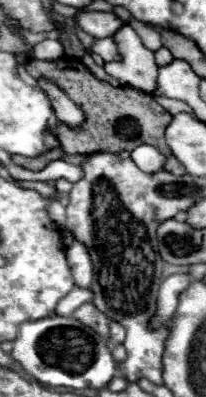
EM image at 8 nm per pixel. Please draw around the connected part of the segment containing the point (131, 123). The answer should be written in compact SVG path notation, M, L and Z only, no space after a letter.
M59 58L59 60L27 60L27 72L31 76L51 76L63 88L75 104L79 104L85 112L85 122L81 128L73 130L65 124L57 126L57 140L67 154L91 154L97 150L107 152L131 152L141 144L155 146L167 158L167 170L175 174L185 174L185 168L175 160L171 150L165 144L165 128L171 122L171 114L163 110L151 94L139 92L131 86L113 88L101 80L97 80L89 68L77 58Z

